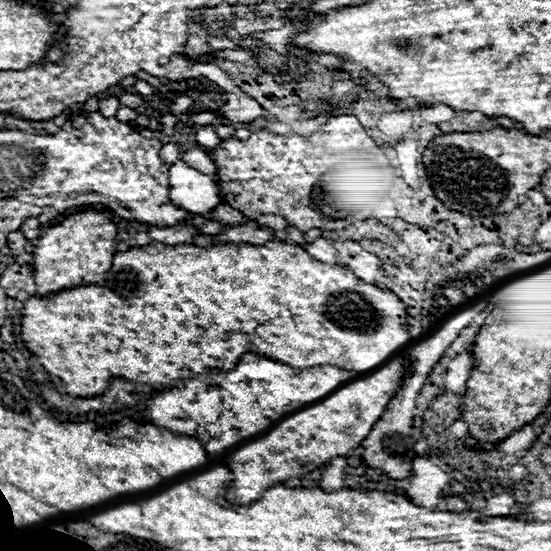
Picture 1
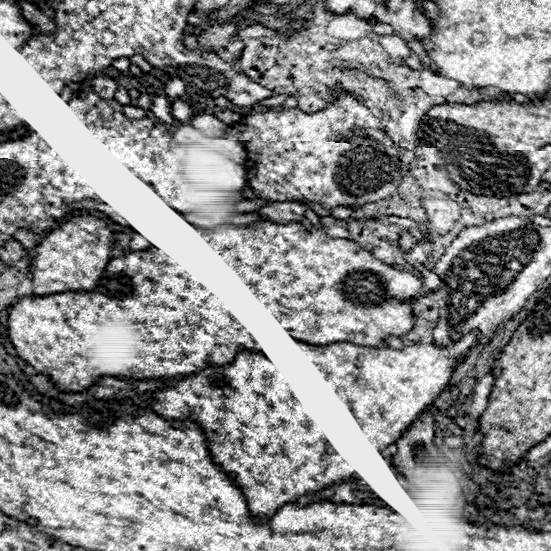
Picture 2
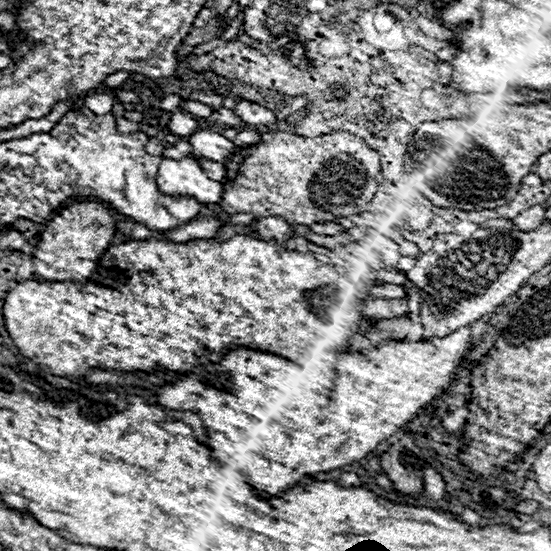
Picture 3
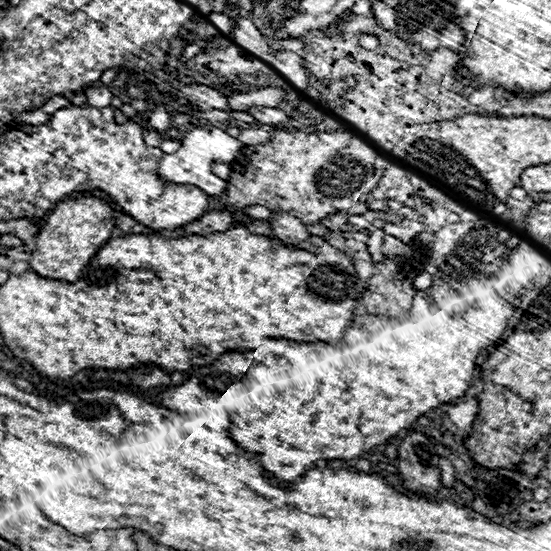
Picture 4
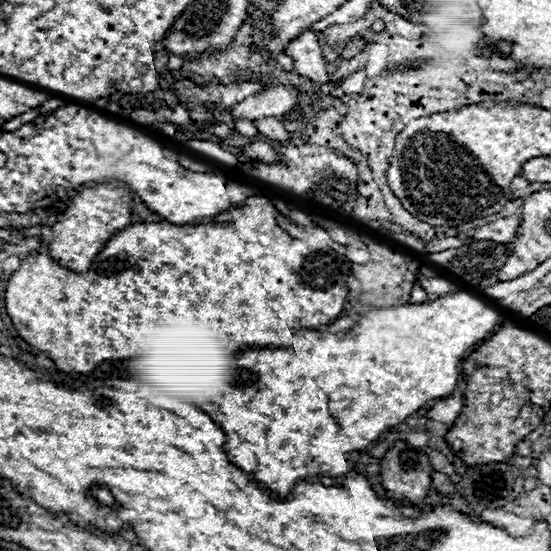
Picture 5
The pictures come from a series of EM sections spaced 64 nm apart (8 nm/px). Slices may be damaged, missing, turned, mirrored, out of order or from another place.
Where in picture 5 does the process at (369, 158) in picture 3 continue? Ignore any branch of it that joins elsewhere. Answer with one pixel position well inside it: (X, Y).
(317, 192)

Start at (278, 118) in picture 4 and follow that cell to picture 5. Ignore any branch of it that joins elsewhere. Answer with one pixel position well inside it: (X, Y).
(272, 129)

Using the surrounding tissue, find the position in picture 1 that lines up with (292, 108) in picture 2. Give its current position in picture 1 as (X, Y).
(292, 131)

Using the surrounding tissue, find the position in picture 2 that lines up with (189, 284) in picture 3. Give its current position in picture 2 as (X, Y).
(193, 290)

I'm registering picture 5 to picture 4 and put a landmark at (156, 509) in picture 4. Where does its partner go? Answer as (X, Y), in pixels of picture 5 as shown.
(150, 524)

